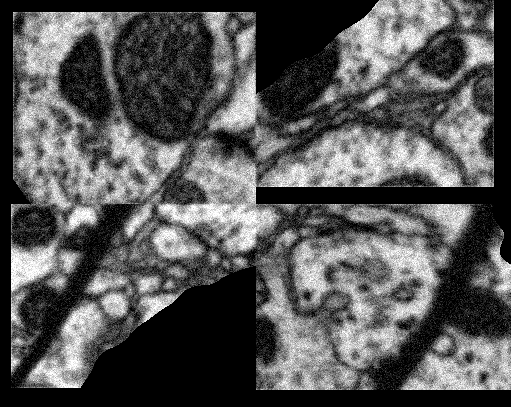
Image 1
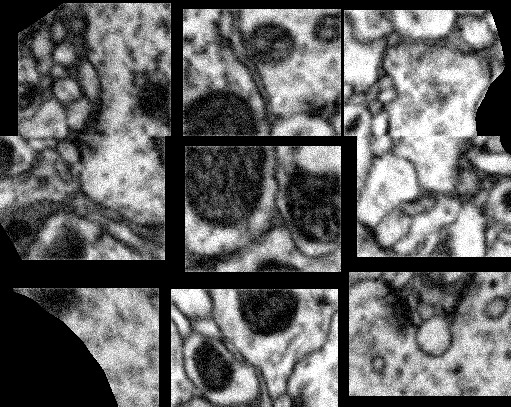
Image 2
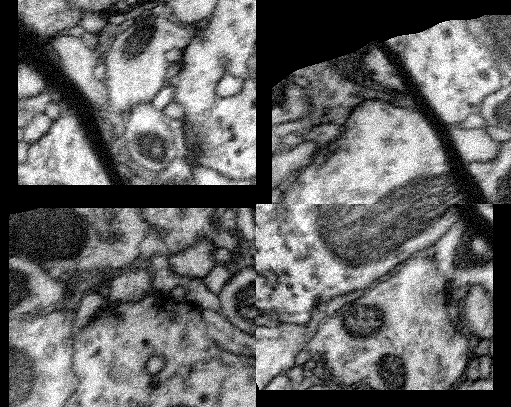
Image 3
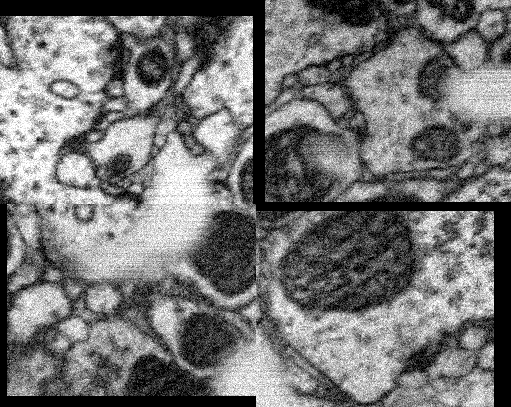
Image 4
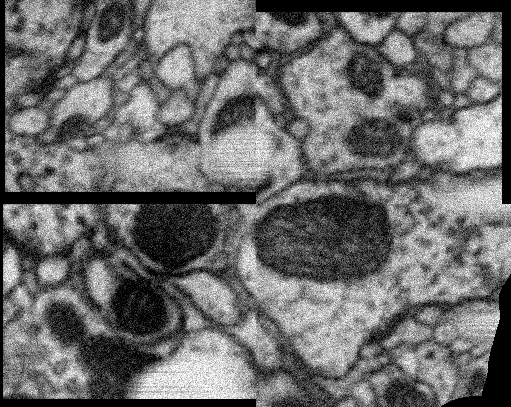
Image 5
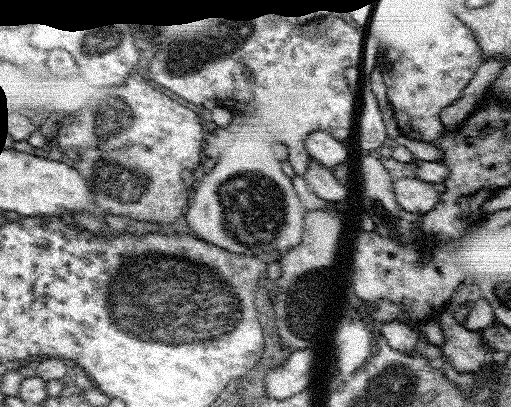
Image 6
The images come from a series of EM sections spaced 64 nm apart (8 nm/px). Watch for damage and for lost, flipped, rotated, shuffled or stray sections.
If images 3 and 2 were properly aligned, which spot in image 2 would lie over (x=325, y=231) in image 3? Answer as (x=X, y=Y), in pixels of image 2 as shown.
(x=190, y=109)

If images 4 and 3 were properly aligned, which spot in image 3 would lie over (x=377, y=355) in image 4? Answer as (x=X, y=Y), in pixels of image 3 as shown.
(x=376, y=142)

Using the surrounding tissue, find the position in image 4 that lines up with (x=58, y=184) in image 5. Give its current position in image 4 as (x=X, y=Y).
(x=110, y=213)

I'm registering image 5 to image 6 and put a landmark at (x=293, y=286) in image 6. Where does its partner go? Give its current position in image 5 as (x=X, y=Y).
(x=207, y=213)

